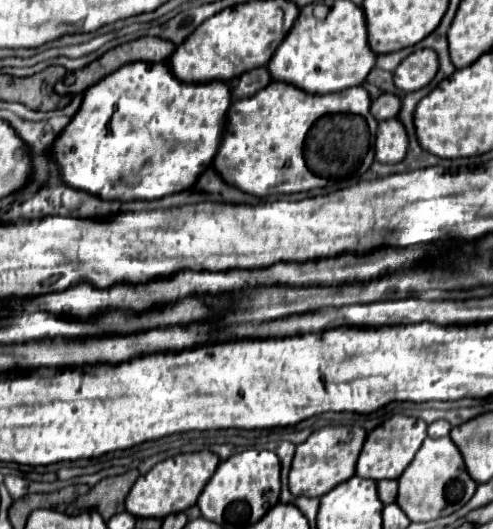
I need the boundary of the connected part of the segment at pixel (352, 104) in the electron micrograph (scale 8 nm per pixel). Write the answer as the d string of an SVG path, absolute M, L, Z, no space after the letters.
M271 81L271 85L255 93L255 97L245 97L231 105L213 167L225 179L225 183L257 197L325 188L327 178L311 173L303 161L303 139L307 131L319 117L327 113L349 111L369 119L369 107L371 97L363 87L351 87L327 95L311 95L295 85Z

